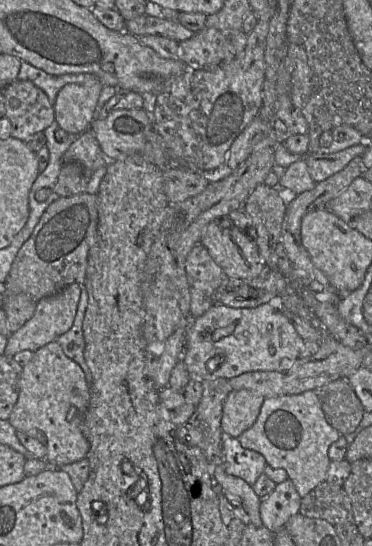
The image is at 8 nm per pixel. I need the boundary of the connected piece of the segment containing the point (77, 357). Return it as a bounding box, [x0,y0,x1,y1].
[57,286,92,383]

